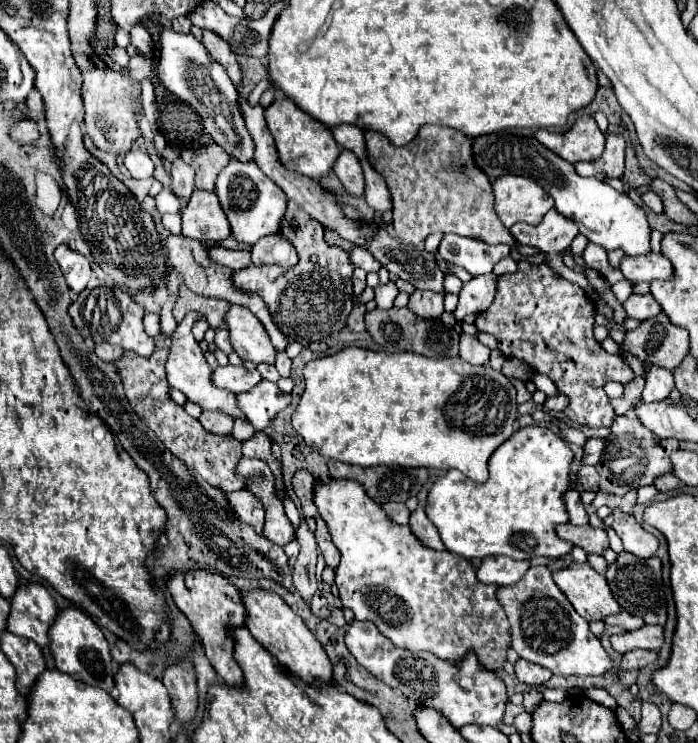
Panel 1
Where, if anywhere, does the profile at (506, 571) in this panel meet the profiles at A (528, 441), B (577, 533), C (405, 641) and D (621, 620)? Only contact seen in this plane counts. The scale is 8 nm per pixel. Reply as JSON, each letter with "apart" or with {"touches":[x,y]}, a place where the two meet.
{"A":{"touches":[505,556]},"B":"apart","C":{"touches":[481,581]},"D":"apart"}

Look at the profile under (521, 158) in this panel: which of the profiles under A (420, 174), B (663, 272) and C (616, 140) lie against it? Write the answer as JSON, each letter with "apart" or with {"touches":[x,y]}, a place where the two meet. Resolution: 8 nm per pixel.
{"A":{"touches":[476,162]},"B":{"touches":[638,254]},"C":{"touches":[586,176]}}

